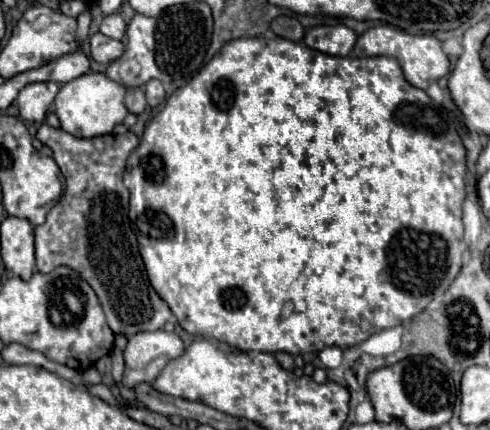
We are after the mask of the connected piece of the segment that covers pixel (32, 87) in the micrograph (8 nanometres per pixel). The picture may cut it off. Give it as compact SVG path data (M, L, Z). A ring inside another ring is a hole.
M40 82L28 84L18 94L20 116L28 122L44 122L48 106L54 102L60 86L56 82Z

